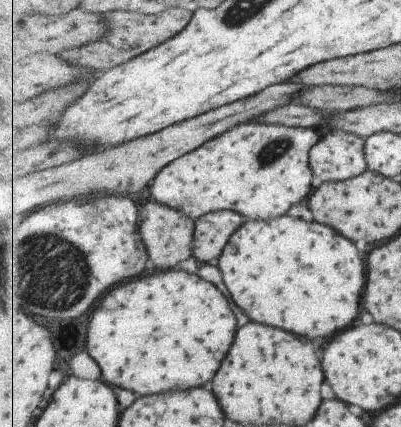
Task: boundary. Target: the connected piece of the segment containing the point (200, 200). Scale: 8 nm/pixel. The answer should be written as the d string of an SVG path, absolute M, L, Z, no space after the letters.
M259 121L242 124L168 164L154 178L149 187L150 194L154 201L178 209L178 212L195 221L219 210L242 213L248 220L280 219L281 216L288 215L289 210L296 204L307 200L314 191L310 151L323 136L323 132L315 128L290 127Z

